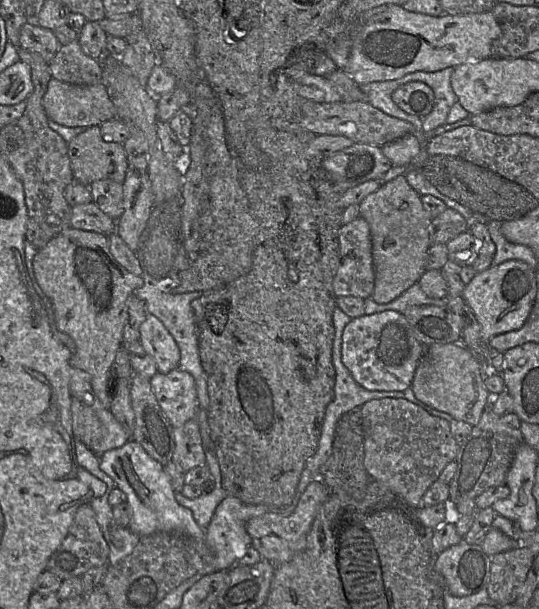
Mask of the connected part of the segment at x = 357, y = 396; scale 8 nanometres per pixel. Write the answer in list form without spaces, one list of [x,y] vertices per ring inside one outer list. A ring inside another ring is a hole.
[[[336,307],[333,312],[333,325],[335,329],[335,336],[333,340],[333,348],[332,348],[332,363],[335,369],[336,377],[335,377],[335,387],[334,387],[334,398],[333,400],[328,404],[324,420],[322,424],[321,434],[318,442],[318,447],[316,452],[307,460],[305,468],[310,471],[311,475],[315,477],[319,477],[319,470],[320,467],[327,461],[327,459],[330,457],[332,452],[332,445],[333,440],[335,436],[335,430],[336,425],[339,419],[352,410],[355,407],[361,407],[365,403],[367,403],[370,400],[374,399],[382,399],[382,398],[400,398],[400,399],[406,399],[417,406],[423,408],[426,410],[430,415],[433,415],[435,417],[441,418],[446,420],[447,422],[451,422],[454,420],[452,416],[450,416],[447,413],[438,411],[434,408],[431,408],[430,406],[426,405],[425,403],[419,401],[412,389],[409,387],[408,389],[404,391],[370,391],[365,388],[363,388],[361,385],[359,385],[348,369],[344,366],[342,359],[341,359],[341,346],[342,346],[342,333],[345,328],[345,326],[351,321],[352,318],[350,318],[348,315],[346,315],[340,308]]]

